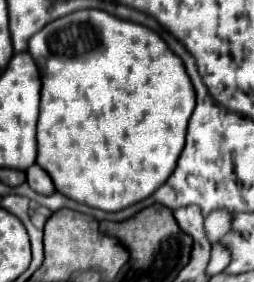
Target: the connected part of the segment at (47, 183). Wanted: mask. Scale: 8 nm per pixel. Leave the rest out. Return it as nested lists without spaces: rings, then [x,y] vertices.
[[[32,164],[28,170],[26,170],[26,176],[28,176],[28,184],[34,192],[38,194],[52,194],[56,188],[52,184],[52,178],[38,166],[38,164]]]

